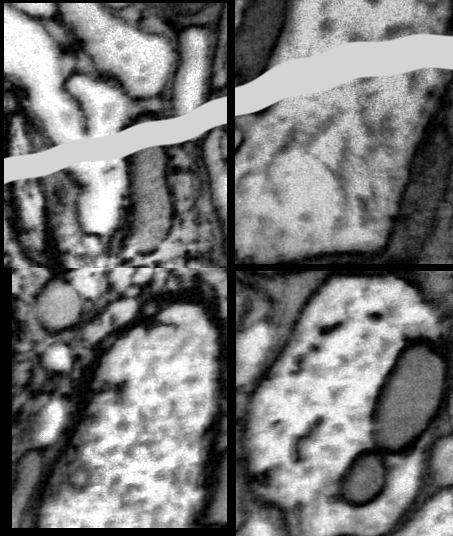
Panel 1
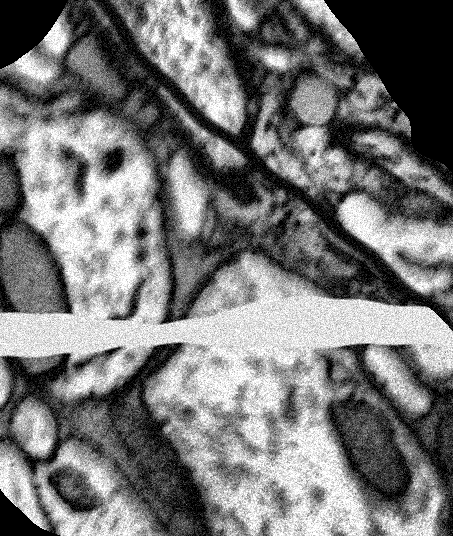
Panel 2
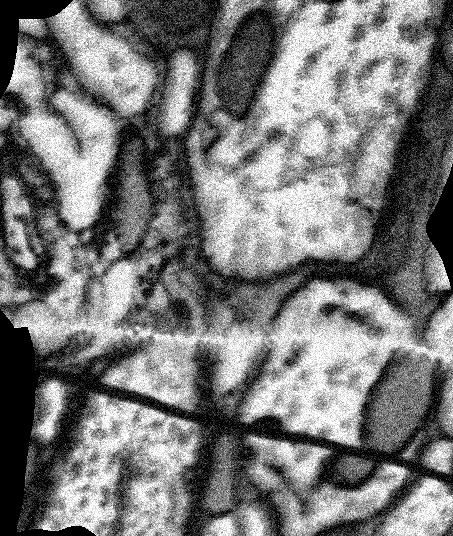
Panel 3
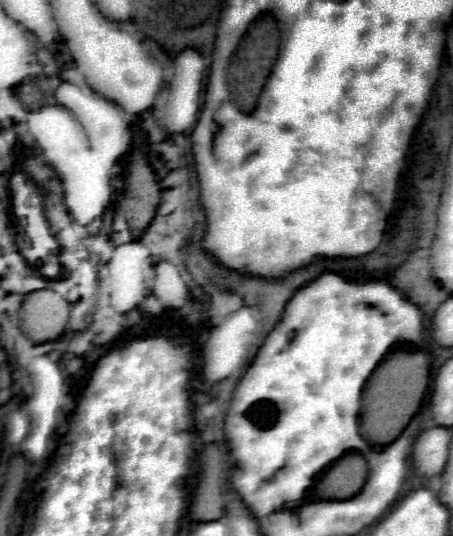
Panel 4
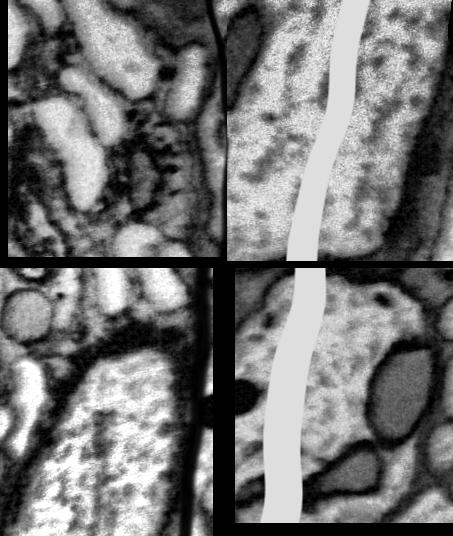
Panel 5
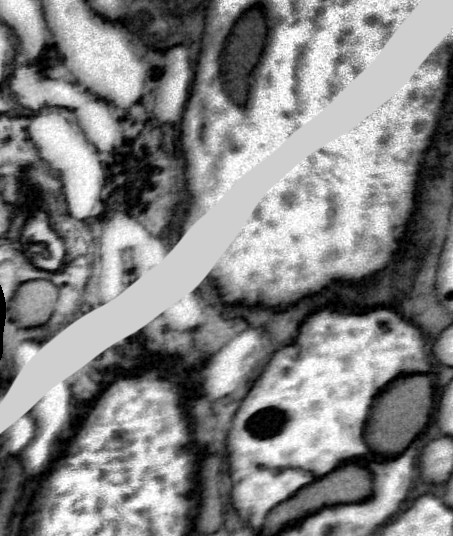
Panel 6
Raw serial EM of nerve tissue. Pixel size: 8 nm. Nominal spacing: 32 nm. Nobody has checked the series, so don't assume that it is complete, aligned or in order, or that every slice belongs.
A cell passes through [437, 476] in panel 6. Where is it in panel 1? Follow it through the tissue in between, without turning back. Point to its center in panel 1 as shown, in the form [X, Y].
[447, 459]

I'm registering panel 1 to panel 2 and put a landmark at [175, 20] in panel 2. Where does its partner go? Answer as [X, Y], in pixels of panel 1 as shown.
[111, 457]

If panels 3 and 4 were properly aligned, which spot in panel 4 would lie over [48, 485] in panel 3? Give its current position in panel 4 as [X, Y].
[39, 497]

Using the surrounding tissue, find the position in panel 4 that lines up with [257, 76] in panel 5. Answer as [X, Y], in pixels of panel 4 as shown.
[276, 85]

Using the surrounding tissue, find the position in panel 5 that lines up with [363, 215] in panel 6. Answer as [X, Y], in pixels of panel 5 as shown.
[356, 206]

